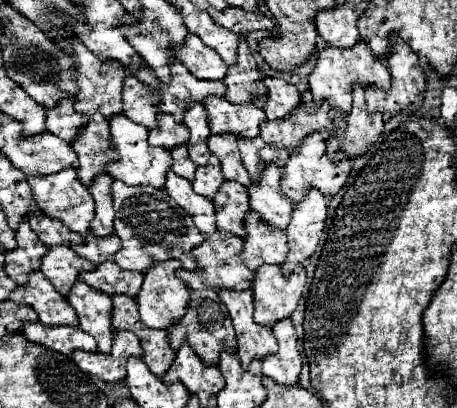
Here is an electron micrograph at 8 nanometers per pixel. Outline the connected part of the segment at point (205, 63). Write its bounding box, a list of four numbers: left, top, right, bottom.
[172,32,226,80]

